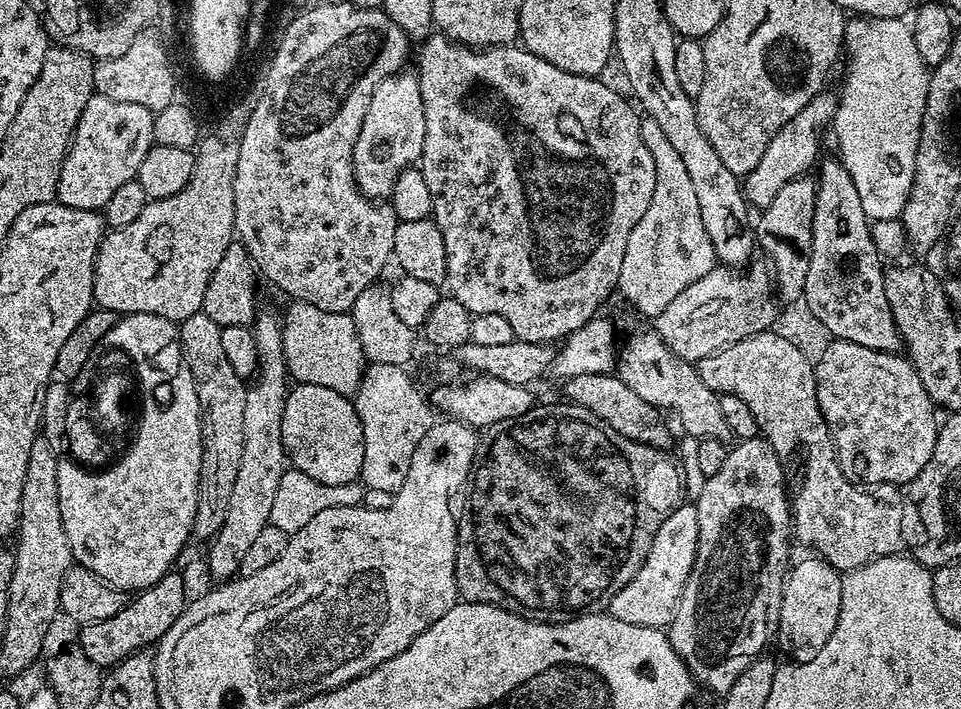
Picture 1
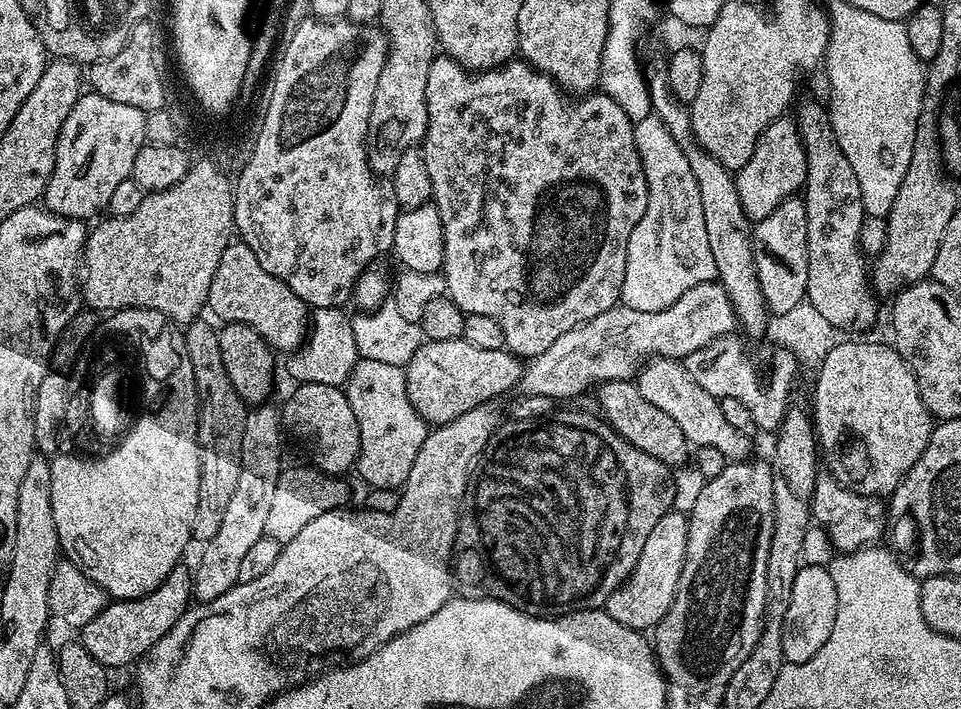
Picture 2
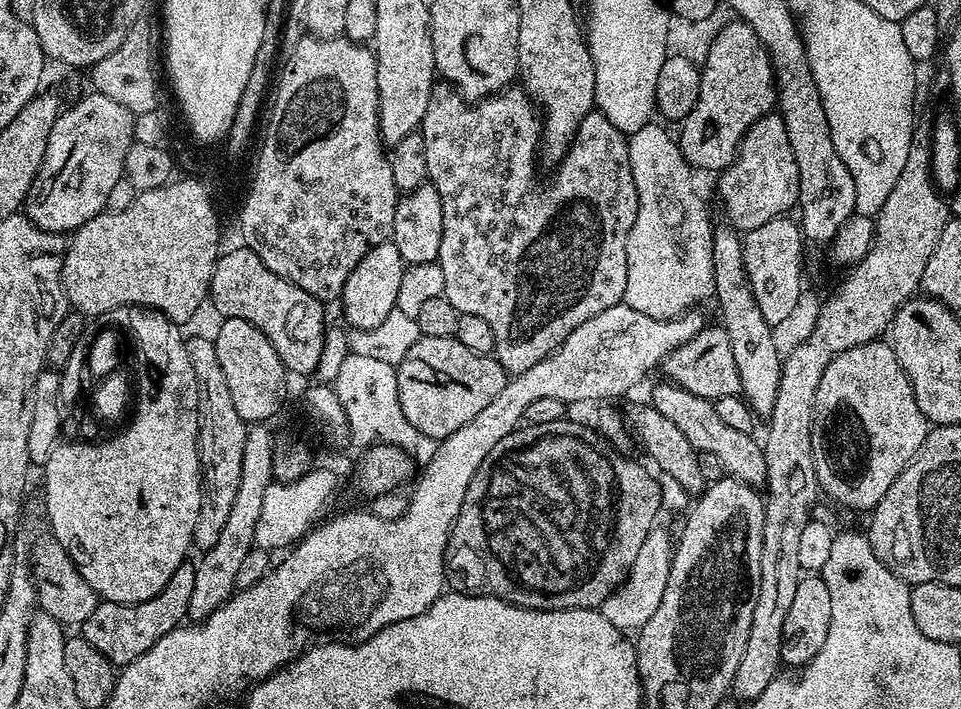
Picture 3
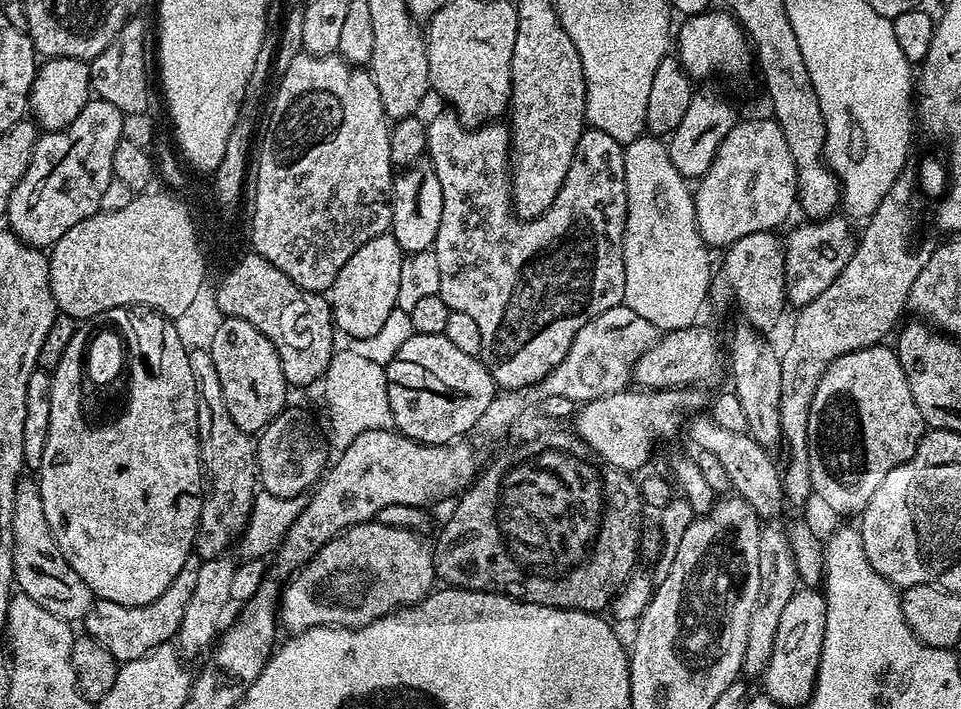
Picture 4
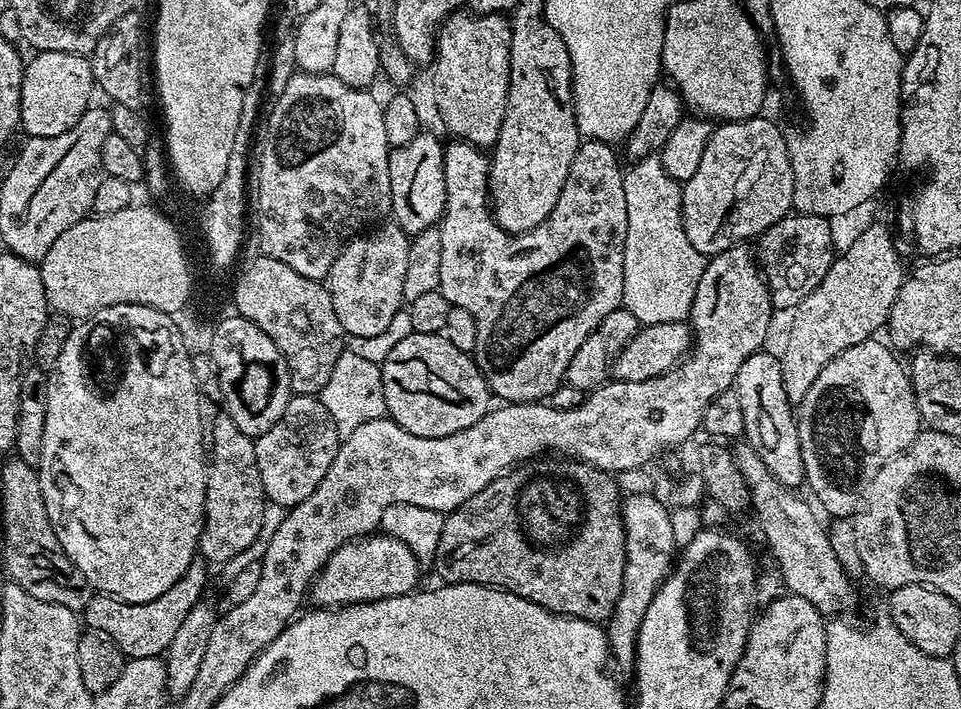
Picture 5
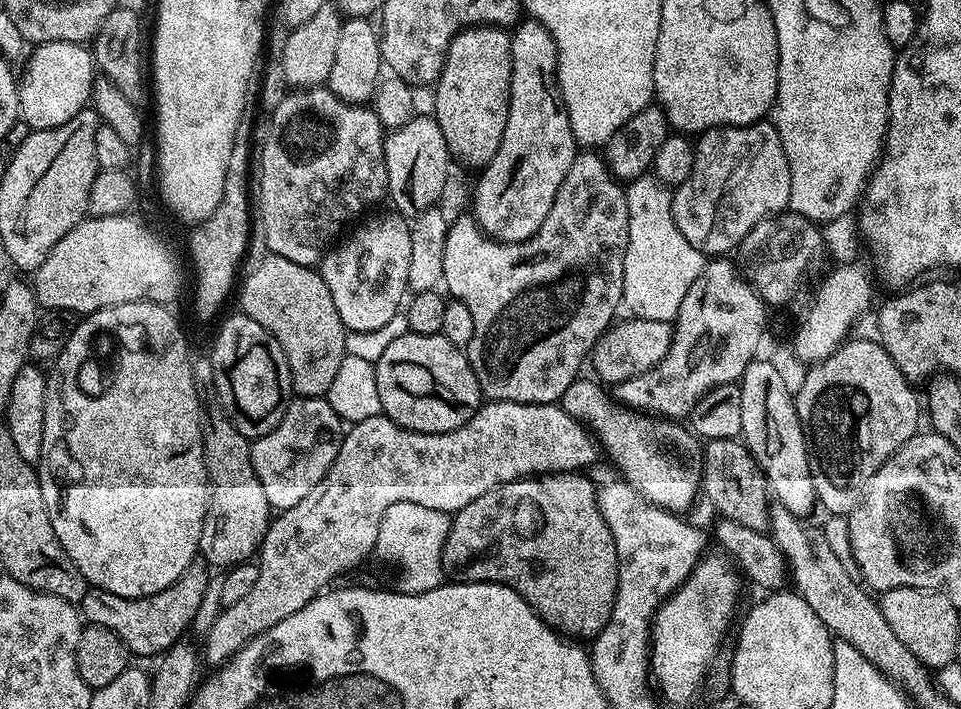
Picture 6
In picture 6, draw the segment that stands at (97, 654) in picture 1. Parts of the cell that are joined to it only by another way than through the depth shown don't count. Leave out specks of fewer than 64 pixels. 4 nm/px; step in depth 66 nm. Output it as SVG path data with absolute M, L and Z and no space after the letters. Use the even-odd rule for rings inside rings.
M197 558L190 562L190 566L186 566L184 573L173 584L166 586L166 590L158 590L158 594L133 600L110 594L110 590L89 587L88 593L80 599L78 611L88 624L106 626L106 630L114 630L114 634L122 638L133 657L159 657L183 637L180 635L184 631L187 633L191 629L198 614L198 606L202 606L202 597L206 595L209 571L208 561Z

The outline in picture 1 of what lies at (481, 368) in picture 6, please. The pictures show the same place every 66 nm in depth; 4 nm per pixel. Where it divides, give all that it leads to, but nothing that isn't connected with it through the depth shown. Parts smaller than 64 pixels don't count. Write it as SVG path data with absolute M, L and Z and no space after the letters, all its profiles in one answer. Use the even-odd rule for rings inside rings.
M523 46L496 48L496 76L424 76L422 102L426 110L426 142L424 143L424 155L422 157L422 171L426 178L426 186L430 186L432 216L437 226L442 230L442 238L446 242L446 254L448 255L448 265L446 266L447 291L472 314L502 314L502 318L506 318L506 322L510 322L510 327L513 328L518 340L534 342L535 344L560 342L574 330L586 326L586 322L597 319L599 312L596 311L603 306L604 299L611 292L615 293L617 291L620 283L622 254L626 254L626 242L630 238L630 230L634 230L638 218L642 218L642 214L646 214L646 206L650 206L650 198L654 198L654 158L650 158L650 150L646 150L646 142L642 142L641 117L635 107L632 109L610 85L603 84L602 81L603 79L595 76L579 76L578 74L570 74L566 70L558 70L558 66L550 66L550 62L546 62L546 58L534 55L533 52L529 52Z

